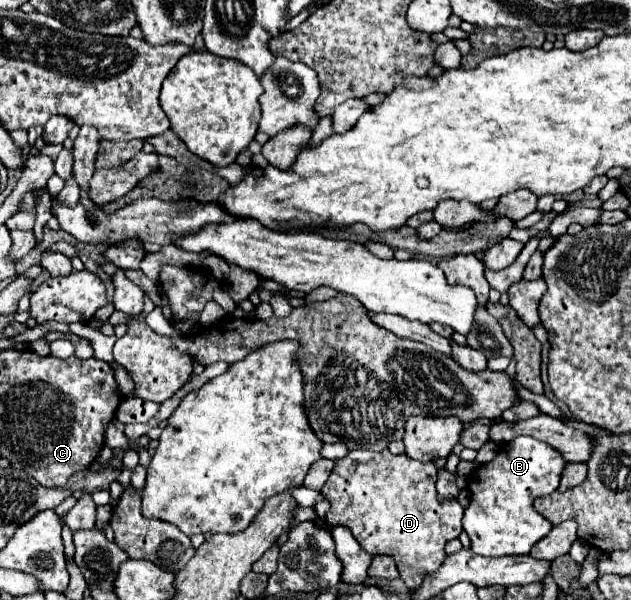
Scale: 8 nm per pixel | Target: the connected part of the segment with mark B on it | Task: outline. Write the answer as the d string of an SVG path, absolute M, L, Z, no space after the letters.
M520 436L500 446L494 460L482 464L468 476L470 506L464 510L462 526L470 538L470 546L482 556L524 556L542 540L552 524L534 510L538 496L552 494L558 484L566 462L552 446L536 442L536 438Z

